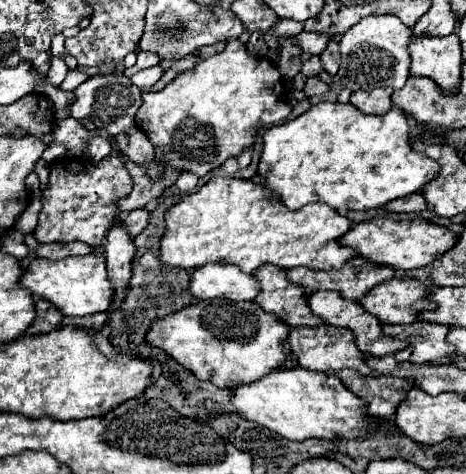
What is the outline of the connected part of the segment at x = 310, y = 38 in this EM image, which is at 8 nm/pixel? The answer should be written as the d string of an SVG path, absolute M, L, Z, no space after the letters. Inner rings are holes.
M303 31L303 33L299 33L299 35L295 37L295 41L297 41L297 45L299 45L305 53L309 53L309 55L321 55L321 53L325 51L327 43L331 41L331 35L327 35L327 33L307 33L307 31Z

